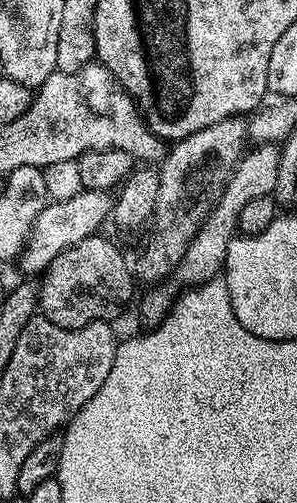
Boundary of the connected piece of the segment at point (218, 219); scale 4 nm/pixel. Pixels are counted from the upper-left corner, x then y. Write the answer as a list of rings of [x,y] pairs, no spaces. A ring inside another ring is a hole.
[[[261,142],[245,149],[244,155],[236,161],[227,175],[223,183],[224,191],[221,194],[219,191],[212,211],[208,213],[208,219],[198,228],[198,232],[190,240],[186,252],[176,265],[174,278],[185,282],[183,285],[189,288],[207,282],[209,279],[215,279],[223,271],[226,248],[230,240],[238,234],[238,216],[242,216],[242,207],[258,196],[275,195],[279,167],[280,146],[277,143]]]

